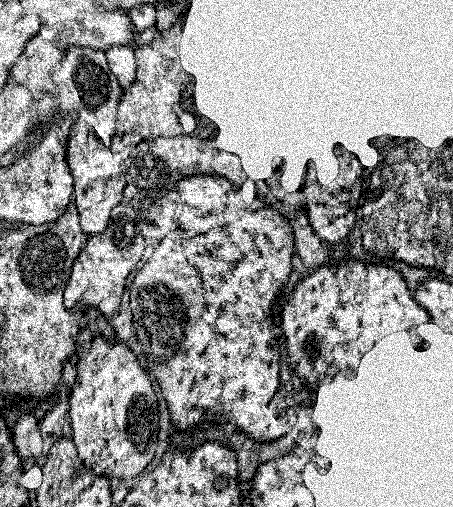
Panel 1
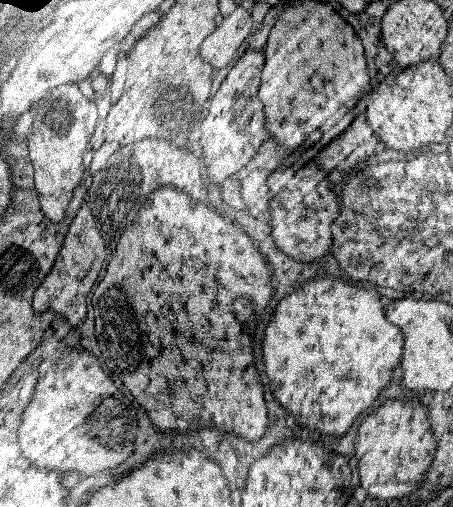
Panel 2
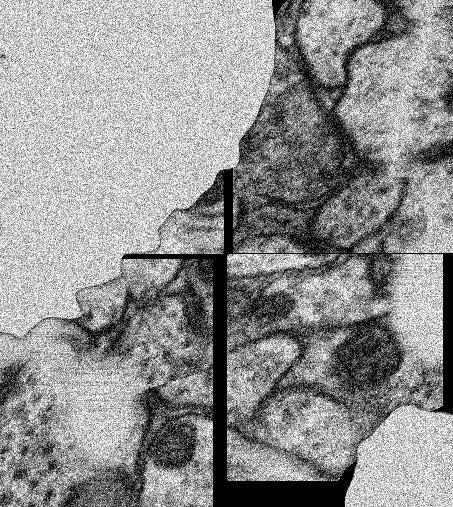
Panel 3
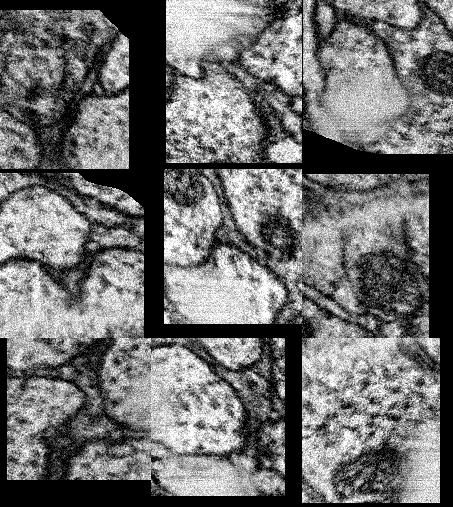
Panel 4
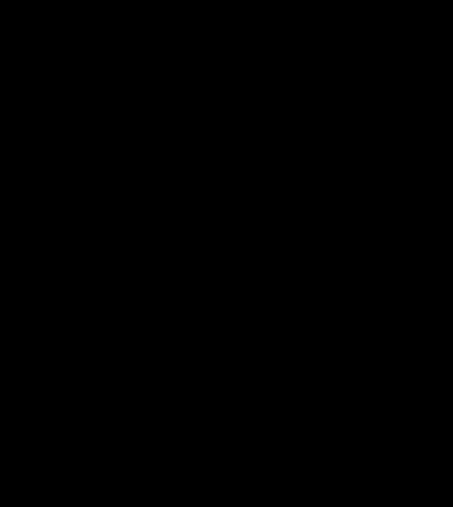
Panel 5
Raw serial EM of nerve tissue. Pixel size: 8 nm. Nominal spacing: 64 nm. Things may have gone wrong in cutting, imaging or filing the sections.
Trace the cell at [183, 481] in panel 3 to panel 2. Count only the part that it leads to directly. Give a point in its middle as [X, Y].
[75, 422]

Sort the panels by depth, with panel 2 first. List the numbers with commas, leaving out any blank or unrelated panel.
2, 4, 3, 1

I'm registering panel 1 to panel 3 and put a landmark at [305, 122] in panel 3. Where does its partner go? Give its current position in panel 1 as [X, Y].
[414, 249]

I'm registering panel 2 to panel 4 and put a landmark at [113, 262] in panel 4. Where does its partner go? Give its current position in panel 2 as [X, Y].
[417, 420]

